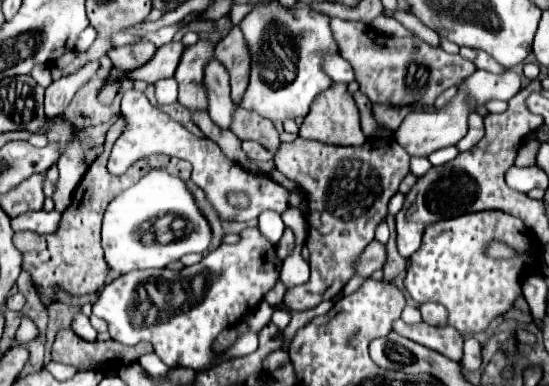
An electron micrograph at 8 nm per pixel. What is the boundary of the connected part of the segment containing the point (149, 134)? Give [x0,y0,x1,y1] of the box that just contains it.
[108,90,290,222]

